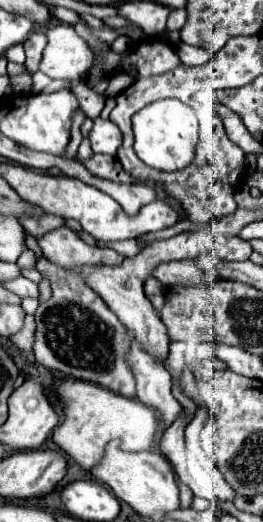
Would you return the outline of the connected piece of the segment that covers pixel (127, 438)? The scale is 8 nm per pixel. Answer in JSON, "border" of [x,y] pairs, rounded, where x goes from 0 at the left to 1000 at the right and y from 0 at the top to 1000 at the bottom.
{"border":[[[213,726],[198,749],[243,776],[243,807],[205,822],[198,845],[312,898],[335,902],[388,879],[418,841],[456,841],[471,864],[570,864],[593,852],[608,803],[578,780],[335,730]]]}

